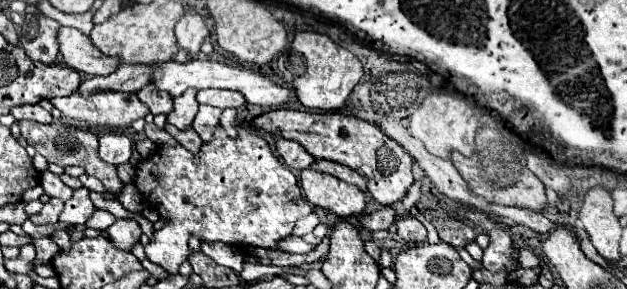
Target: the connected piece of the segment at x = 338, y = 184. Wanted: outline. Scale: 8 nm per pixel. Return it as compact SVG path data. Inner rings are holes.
M312 168L300 170L300 184L310 204L326 208L340 218L364 212L364 192L354 184Z

